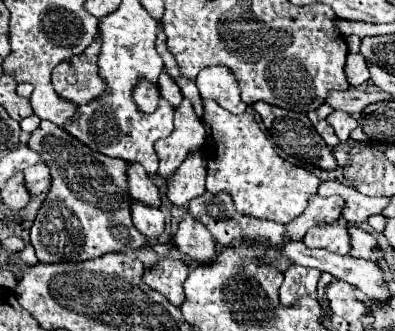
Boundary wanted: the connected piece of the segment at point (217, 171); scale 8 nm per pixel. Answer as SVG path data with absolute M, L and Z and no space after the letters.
M202 99L202 107L202 123L206 127L204 147L208 155L206 191L228 191L234 199L236 209L240 213L250 213L252 217L268 219L282 225L298 217L306 209L310 197L316 195L320 179L310 171L278 157L252 113L232 115L212 99Z

